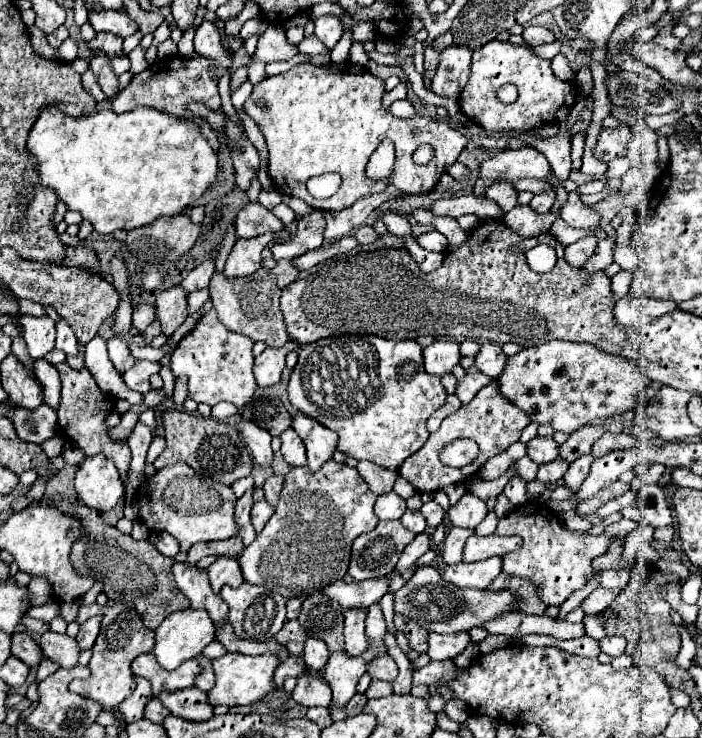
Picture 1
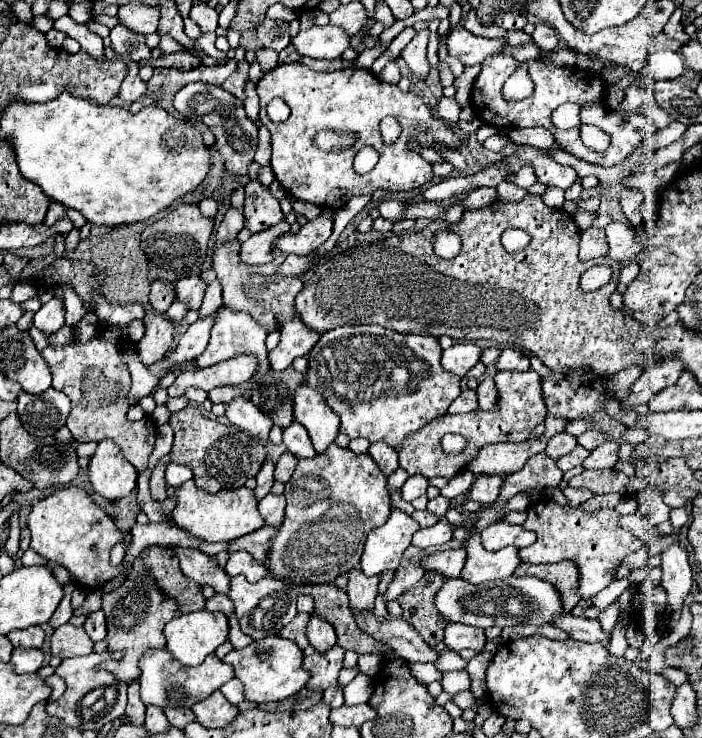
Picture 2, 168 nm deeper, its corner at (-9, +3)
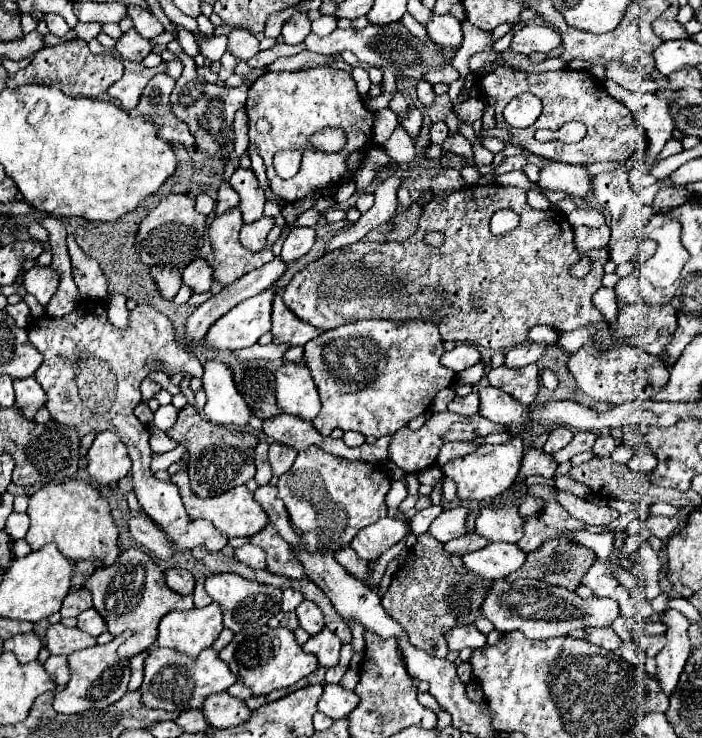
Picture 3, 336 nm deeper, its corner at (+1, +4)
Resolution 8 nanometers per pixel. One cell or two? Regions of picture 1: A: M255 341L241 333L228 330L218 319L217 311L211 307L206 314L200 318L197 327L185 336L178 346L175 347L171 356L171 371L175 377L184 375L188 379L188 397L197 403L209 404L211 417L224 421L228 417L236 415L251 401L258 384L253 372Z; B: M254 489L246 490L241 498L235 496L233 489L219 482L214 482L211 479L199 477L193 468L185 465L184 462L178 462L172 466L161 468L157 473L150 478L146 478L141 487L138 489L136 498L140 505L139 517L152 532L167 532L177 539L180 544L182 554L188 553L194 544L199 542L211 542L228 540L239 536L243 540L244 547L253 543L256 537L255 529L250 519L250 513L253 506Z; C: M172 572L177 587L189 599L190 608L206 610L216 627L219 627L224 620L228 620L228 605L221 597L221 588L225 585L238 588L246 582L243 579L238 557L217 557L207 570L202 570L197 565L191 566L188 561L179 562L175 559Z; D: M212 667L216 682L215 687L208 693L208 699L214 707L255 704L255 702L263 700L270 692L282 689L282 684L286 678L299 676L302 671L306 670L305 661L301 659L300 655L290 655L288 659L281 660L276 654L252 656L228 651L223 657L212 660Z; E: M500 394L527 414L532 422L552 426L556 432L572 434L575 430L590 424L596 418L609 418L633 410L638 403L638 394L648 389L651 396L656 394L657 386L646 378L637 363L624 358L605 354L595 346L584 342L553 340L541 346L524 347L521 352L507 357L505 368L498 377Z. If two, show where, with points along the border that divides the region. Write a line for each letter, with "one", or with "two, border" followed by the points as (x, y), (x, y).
A: two, border (211, 407), (220, 401), (230, 401), (240, 410)
B: two, border (238, 499), (235, 502), (233, 513), (233, 519), (237, 526), (236, 534)
C: two, border (206, 570), (211, 588), (219, 593)
D: two, border (281, 660), (273, 675), (274, 684), (278, 688)
E: one

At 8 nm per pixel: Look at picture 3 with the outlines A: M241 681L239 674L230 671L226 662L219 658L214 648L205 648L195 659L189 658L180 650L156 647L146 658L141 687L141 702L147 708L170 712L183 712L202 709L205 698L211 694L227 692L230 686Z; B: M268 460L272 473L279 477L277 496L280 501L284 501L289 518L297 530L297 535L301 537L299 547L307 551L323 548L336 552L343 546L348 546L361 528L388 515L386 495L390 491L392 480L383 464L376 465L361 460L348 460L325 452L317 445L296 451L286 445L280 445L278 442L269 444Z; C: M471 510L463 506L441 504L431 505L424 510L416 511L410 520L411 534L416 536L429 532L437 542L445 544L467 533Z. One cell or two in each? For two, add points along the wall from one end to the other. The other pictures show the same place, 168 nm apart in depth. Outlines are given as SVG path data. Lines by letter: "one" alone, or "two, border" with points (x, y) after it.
A: one
B: two, border (298, 451), (289, 468), (278, 476)
C: two, border (446, 506), (431, 522), (428, 528), (429, 531)

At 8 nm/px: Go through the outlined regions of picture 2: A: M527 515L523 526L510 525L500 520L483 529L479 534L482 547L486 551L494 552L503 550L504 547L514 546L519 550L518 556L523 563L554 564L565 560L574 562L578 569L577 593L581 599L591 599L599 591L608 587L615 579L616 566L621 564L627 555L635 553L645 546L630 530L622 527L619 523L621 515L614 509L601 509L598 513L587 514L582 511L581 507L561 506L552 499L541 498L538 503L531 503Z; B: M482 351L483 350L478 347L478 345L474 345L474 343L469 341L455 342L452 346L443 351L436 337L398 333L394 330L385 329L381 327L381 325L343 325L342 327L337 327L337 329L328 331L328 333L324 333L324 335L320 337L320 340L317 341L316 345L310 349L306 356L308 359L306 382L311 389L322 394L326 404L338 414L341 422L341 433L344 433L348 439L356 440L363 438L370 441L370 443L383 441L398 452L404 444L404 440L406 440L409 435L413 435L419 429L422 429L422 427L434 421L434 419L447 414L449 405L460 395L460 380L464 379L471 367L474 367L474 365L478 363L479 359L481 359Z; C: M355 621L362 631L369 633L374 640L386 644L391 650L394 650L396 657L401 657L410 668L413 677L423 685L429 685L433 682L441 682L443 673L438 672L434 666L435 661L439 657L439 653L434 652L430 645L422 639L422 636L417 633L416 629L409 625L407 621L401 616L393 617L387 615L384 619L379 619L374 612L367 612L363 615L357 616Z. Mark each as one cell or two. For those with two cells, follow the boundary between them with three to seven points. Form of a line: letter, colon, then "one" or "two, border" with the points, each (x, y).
A: two, border (523, 525), (526, 529), (531, 530), (536, 538), (531, 544), (519, 550)
B: two, border (442, 350), (440, 356), (441, 368), (453, 374), (459, 380)
C: two, border (406, 662), (430, 662), (433, 664)

